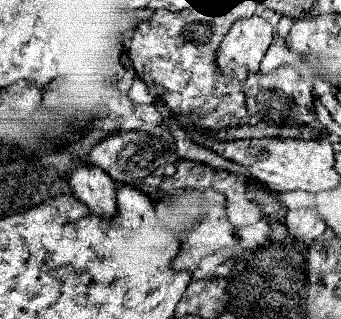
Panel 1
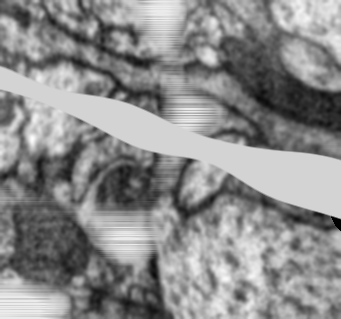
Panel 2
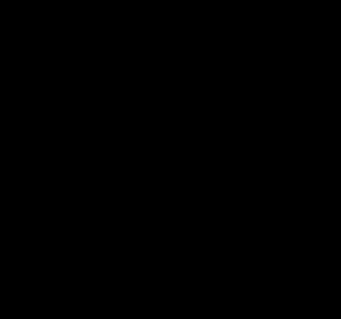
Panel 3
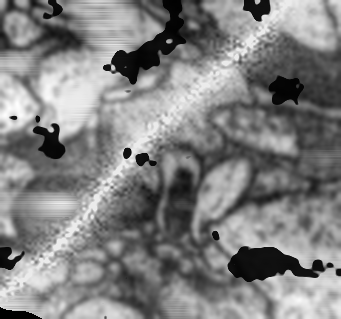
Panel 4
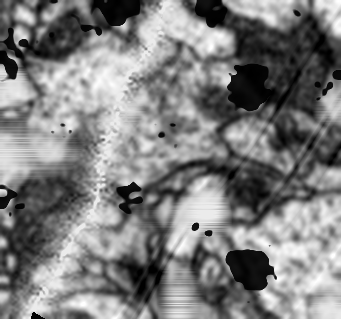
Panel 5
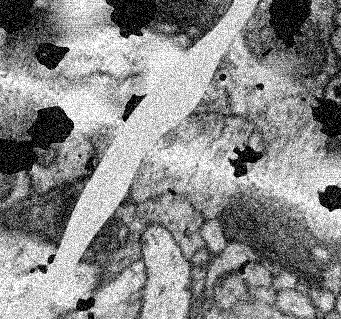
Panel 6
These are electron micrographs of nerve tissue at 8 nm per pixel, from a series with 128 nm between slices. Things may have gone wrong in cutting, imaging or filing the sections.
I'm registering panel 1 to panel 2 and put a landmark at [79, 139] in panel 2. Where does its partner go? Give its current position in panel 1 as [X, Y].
[253, 171]

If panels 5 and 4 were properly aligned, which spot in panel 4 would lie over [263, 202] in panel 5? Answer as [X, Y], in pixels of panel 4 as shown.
[267, 206]

